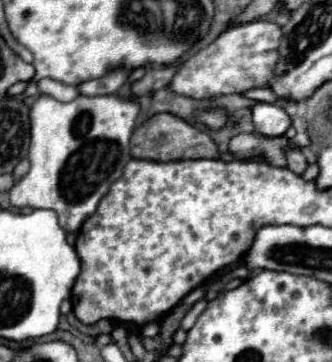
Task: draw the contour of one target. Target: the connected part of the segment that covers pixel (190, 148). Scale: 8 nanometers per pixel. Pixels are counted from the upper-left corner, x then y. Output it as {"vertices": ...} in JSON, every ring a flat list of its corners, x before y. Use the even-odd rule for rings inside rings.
{"vertices":[[155,114,133,132,131,156,141,160,171,162,171,160,191,160,191,158,219,158,219,152,209,134,197,130,195,126,187,124,185,120,173,114]]}

